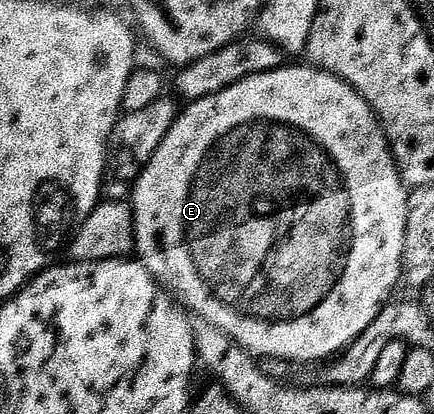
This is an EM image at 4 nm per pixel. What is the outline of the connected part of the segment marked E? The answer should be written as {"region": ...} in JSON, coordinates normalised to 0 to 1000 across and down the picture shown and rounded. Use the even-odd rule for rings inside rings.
{"region":[[[657,155],[631,174],[576,184],[502,222],[502,232],[475,232],[475,242],[431,249],[412,268],[392,319],[382,319],[341,403],[323,418],[300,471],[304,529],[313,536],[311,611],[323,611],[320,630],[371,693],[426,751],[493,783],[493,792],[512,804],[528,807],[574,855],[599,865],[652,865],[666,879],[744,877],[781,857],[866,771],[871,754],[903,715],[903,700],[924,679],[940,490],[940,466],[922,432],[901,353],[848,244],[779,184],[730,169],[717,155],[698,157]]]}

